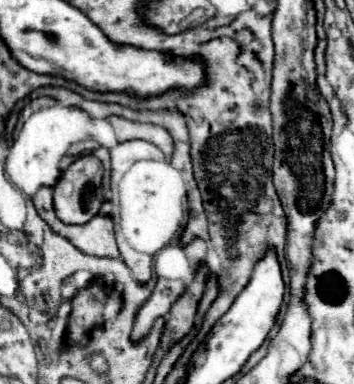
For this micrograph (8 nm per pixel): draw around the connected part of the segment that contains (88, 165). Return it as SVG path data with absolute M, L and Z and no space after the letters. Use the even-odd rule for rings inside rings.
M94 155L78 157L60 177L54 187L54 211L62 223L88 223L98 215L102 197L102 165Z

